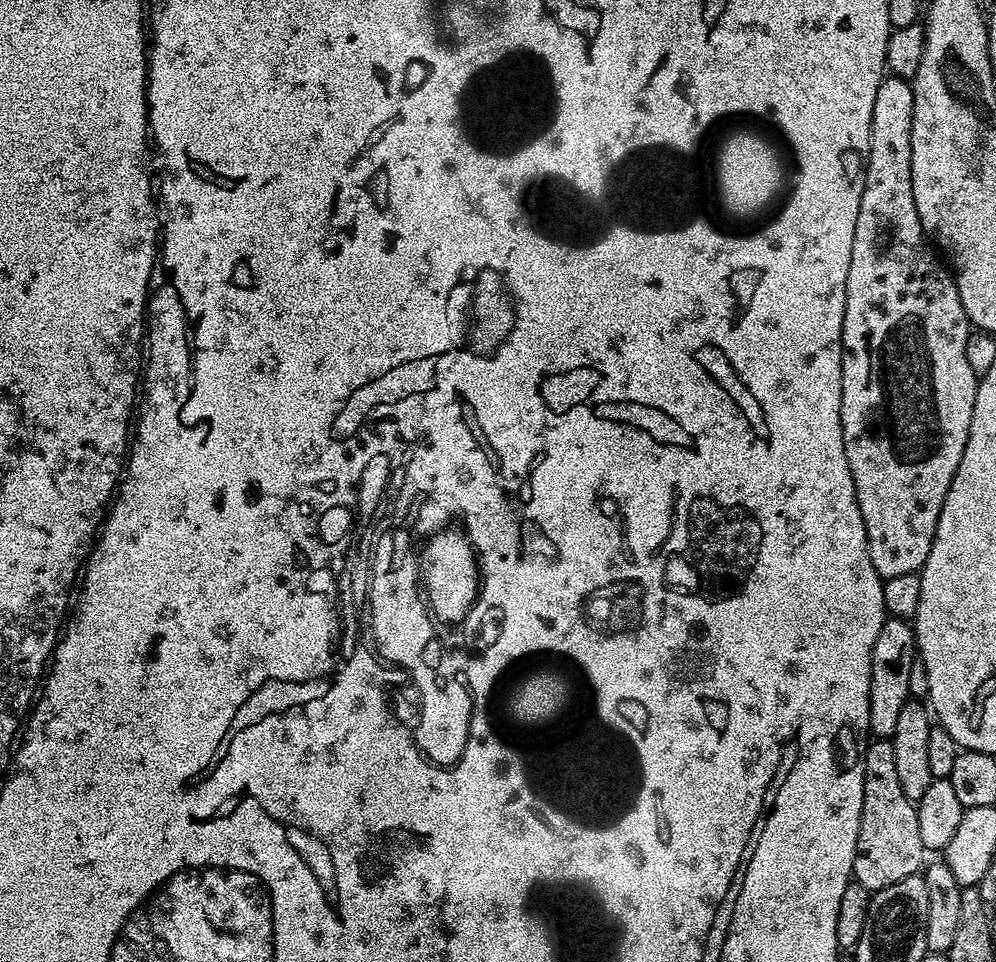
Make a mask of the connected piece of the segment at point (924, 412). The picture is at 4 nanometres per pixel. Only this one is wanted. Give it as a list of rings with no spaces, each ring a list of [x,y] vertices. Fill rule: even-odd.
[[[885,75],[884,81],[878,86],[878,98],[874,98],[870,150],[868,163],[864,166],[864,189],[862,202],[858,206],[858,226],[854,226],[854,250],[850,258],[850,274],[846,284],[846,310],[842,322],[842,342],[844,343],[842,406],[840,407],[842,438],[846,446],[846,462],[850,462],[850,474],[854,478],[858,506],[862,510],[862,522],[866,526],[870,562],[874,562],[874,570],[878,570],[880,579],[883,581],[898,578],[898,574],[919,573],[930,554],[930,546],[936,537],[938,514],[942,514],[942,502],[950,490],[950,482],[954,482],[958,462],[962,462],[962,450],[966,450],[968,436],[972,433],[970,418],[974,414],[974,398],[978,383],[976,372],[970,370],[970,362],[966,358],[966,346],[970,335],[966,310],[962,310],[954,277],[946,267],[945,261],[934,251],[929,237],[925,236],[924,227],[918,218],[918,206],[914,206],[914,190],[910,178],[910,154],[912,153],[910,134],[913,118],[914,94],[911,83],[902,76]],[[886,222],[894,224],[894,232],[884,232]]]

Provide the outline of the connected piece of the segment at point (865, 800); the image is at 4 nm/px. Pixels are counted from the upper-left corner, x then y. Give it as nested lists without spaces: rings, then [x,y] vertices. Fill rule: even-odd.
[[[876,738],[864,751],[864,789],[862,790],[862,818],[858,830],[858,846],[854,854],[852,879],[866,886],[870,893],[886,890],[902,878],[917,875],[925,867],[926,850],[918,831],[916,804],[906,798],[902,782],[898,782],[898,769],[891,739]]]

